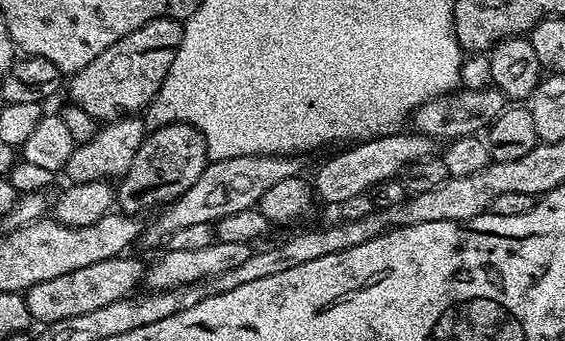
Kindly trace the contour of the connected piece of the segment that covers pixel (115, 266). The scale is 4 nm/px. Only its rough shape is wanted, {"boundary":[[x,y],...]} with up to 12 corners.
{"boundary":[[104,259],[24,294],[31,318],[97,311],[131,296],[144,265]]}

